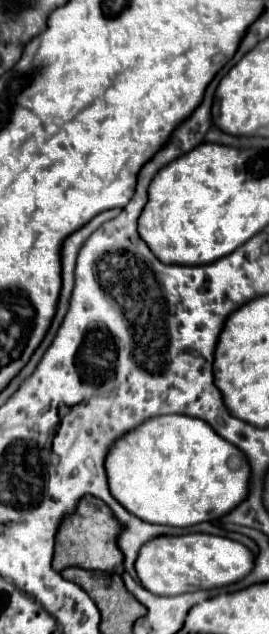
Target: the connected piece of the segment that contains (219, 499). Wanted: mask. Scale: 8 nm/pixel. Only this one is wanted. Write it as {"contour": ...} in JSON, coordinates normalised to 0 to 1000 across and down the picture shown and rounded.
{"contour":[[[699,655],[558,658],[558,664],[535,664],[513,670],[513,677],[461,683],[439,689],[439,696],[424,696],[424,702],[409,702],[409,715],[387,724],[387,740],[401,752],[401,771],[424,778],[424,787],[461,797],[468,806],[491,806],[543,825],[706,831],[818,819],[922,781],[929,737],[907,715],[810,689],[766,664],[714,661]]]}

